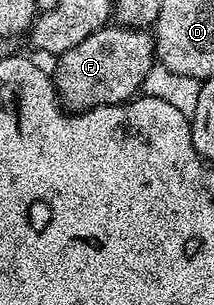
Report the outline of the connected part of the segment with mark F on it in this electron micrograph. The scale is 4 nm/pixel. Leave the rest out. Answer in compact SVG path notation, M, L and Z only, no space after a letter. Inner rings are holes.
M110 23L107 24L106 28L96 31L92 35L88 35L88 39L84 39L84 43L76 43L76 47L72 47L72 51L64 51L57 58L57 61L58 66L52 69L52 80L54 88L58 90L58 99L67 110L85 111L95 109L101 105L125 105L127 101L131 100L143 88L145 77L152 71L156 64L155 34L146 29L127 29L125 25Z

